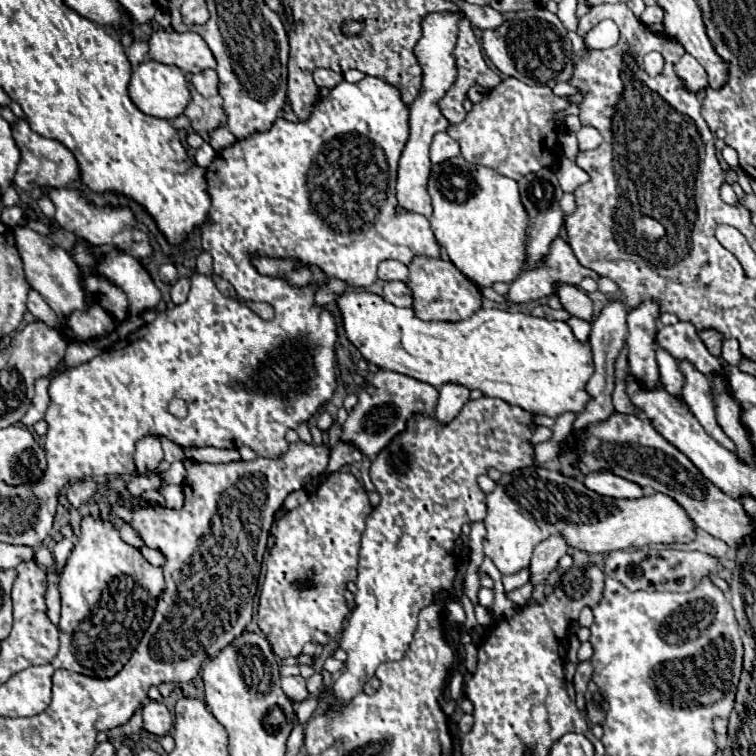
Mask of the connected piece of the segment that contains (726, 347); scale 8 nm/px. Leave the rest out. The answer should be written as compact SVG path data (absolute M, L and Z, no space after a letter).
M735 339L724 340L721 357L730 365L738 366L743 358L739 351L739 343Z

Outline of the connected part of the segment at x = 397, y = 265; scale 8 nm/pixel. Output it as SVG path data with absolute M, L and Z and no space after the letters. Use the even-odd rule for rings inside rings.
M387 259L379 265L379 271L377 271L377 277L381 281L407 281L407 267L401 263L401 261L393 261L393 259Z

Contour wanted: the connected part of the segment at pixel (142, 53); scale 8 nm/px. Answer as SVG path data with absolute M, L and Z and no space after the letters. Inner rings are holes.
M134 40L126 50L127 57L132 65L137 65L146 60L148 54L147 42Z

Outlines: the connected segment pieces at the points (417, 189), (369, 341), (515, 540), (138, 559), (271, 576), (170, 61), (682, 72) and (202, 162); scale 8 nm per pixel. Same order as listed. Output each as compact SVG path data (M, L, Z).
M429 13L425 15L421 23L421 39L417 41L413 53L417 57L417 63L421 65L423 79L421 79L421 91L415 97L415 101L409 105L411 117L409 117L409 127L411 135L409 141L401 153L399 161L399 177L397 177L397 199L399 205L421 213L425 217L431 217L431 199L427 193L427 179L431 171L431 161L429 161L429 145L433 141L433 135L439 131L445 131L449 127L449 121L441 113L439 101L445 97L447 89L455 83L457 77L457 65L455 65L455 41L457 41L457 23L463 19L463 13Z
M367 291L347 293L339 297L339 309L343 313L345 331L349 341L363 353L369 363L381 369L397 371L433 387L445 383L457 383L467 389L479 389L487 397L503 399L509 405L519 405L533 415L547 415L557 419L563 413L583 413L589 403L585 389L593 375L591 345L575 339L571 327L565 321L549 321L543 317L531 317L525 313L511 313L501 309L479 309L471 319L459 323L421 321L413 315L413 309L399 309L387 303L381 295Z
M545 465L505 473L485 497L485 555L503 575L525 569L533 547L555 533L563 533L569 547L587 553L607 553L651 543L689 543L695 539L693 521L675 499L671 501L671 497L663 497L663 493L641 499L603 497L587 489L583 479L563 477L559 469Z
M87 515L81 519L81 529L71 549L71 555L65 563L59 591L61 591L61 619L59 619L59 635L61 647L57 657L53 659L55 669L69 669L91 677L113 677L123 669L123 653L127 659L131 657L133 649L137 647L139 639L147 631L159 595L165 589L163 581L163 567L153 567L149 561L143 559L141 551L131 547L119 537L119 529L113 521L101 519L97 515Z
M335 471L331 473L331 477L327 477L325 483L319 485L313 495L309 495L307 503L287 511L277 521L275 545L271 547L267 557L267 573L259 595L257 623L279 659L301 655L301 649L307 641L327 645L341 633L343 621L349 613L343 593L347 589L347 583L357 579L357 555L361 535L371 511L373 507L363 485L351 473Z
M159 29L149 39L149 59L155 59L167 65L177 65L185 73L201 73L203 69L217 67L217 61L211 49L201 39L201 35L193 31L169 33Z
M685 53L677 63L675 63L675 75L681 79L683 89L699 93L701 89L705 89L709 85L707 81L707 73L703 69L703 65L691 57L689 53Z
M205 141L199 149L197 149L197 155L195 155L195 161L197 161L197 165L199 167L203 167L203 169L207 169L207 165L213 161L213 157L215 157L217 153L213 151L213 147Z

